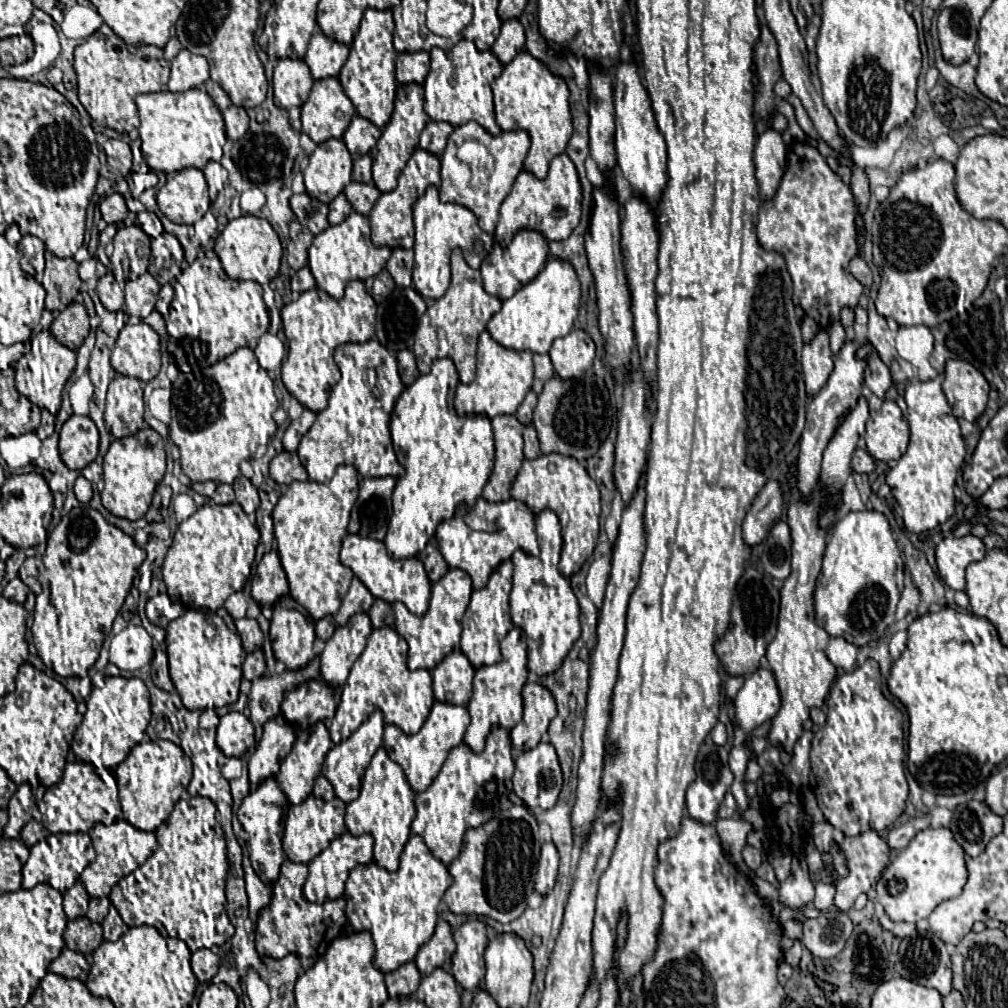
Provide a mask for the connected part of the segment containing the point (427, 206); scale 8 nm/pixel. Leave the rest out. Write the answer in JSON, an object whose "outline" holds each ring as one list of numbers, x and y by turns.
{"outline":[[429,187,425,195,417,199,413,207,413,222,413,289,427,301,435,301,447,291,451,281,450,255,455,247,463,249,465,261,473,269,479,269,485,257,489,255,489,249,493,249,493,237,477,225,475,215,463,205,441,203,437,187]]}

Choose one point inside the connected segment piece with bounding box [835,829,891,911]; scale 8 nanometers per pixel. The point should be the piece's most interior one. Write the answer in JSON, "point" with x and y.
{"point":[867,853]}

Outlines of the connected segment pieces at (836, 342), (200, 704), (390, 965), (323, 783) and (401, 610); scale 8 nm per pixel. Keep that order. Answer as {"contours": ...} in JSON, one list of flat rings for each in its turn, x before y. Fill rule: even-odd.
{"contours":[[[840,321,833,322,829,328,830,348,832,353,839,352,845,341,845,330]],[[187,609,177,621,171,621,167,625,165,641,171,681,189,711,219,709,237,701,245,651,241,647,241,637,235,629,235,623,225,609]],[[413,835,401,853,401,865,395,873,389,873,377,863,359,865,349,873,343,893,347,903,347,925,343,933,371,933,375,943,375,965,383,973,389,973,413,961,417,949,429,941,435,931,439,901,451,881,447,867,431,855,419,835]],[[319,775,319,777,317,777,315,787,313,787,313,795,315,795,315,797,321,797,321,799,325,799,325,801,331,801,331,799,335,797,331,783,329,783,323,775]],[[449,569,447,575,443,575,437,583,433,583,431,593,431,605,425,617,413,615,403,603,393,603,395,611,395,629,397,633,407,641,409,645,409,669,433,669,437,667,445,655,449,655,453,649,459,647,459,635,461,635,461,619,471,599,471,579,461,569]]]}

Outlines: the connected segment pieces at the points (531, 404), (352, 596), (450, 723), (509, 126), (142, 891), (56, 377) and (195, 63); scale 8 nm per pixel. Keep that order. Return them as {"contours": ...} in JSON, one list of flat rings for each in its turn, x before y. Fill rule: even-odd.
{"contours":[[[529,391,527,397,525,397,525,401,519,405,519,409,517,409,517,413,515,413,515,417,519,419,521,425,529,425,529,423,531,423,535,405,537,405,537,395,535,395,533,391]],[[353,579,347,595,343,597,341,609,337,611,337,615,335,615,333,619,337,621,337,625,345,625,345,621,349,621,351,615,369,611,369,607,373,605,373,601,375,601,375,599,373,599,373,595,369,593,369,589,367,589,359,579]],[[435,701,435,705,431,707,431,713,429,713,429,717,423,723,419,733,405,735,399,727,387,725,385,727,385,737,383,737,383,749,387,751,387,755,395,763,401,765,401,769,405,771,405,777,407,777,411,789,415,793,417,791,425,791,433,783,433,779,437,777,437,773,439,773,443,761,447,759,449,751,453,747,461,745,467,725,469,725,469,713,467,713,465,707]],[[521,51,509,65,503,67,503,73,491,87,495,95,495,115,501,131,527,131,527,135,531,137,531,147,523,161,523,167,537,179,545,179,549,161,565,151,567,141,573,133,569,89,565,81,551,75,543,67,543,63,531,57,527,51]],[[183,797,165,825,155,829,155,853,111,889,111,903,129,927,153,925,165,937,179,937,191,951,223,945,233,933,227,917,225,877,229,869,223,829,215,819,217,807,207,797]],[[41,331,31,339,29,351,14,367,15,387,33,405,43,407,49,413,57,415,57,411,61,409,63,387,65,387,69,375,73,373,73,369,75,369,75,353,71,349,65,349,61,343,57,343,49,331]],[[183,49,173,61,171,61,171,77,167,83,167,89,187,91,193,87,201,87,209,79,209,63,201,55,193,55,187,49]]]}

